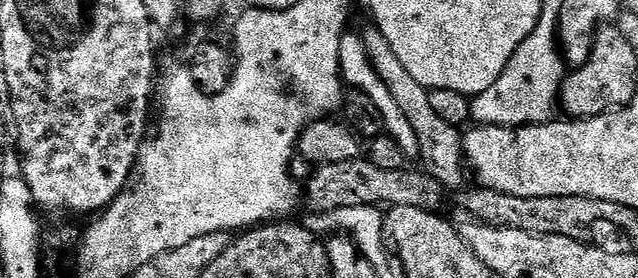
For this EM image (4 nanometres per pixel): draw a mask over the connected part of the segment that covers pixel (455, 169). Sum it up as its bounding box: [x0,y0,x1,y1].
[361,25,468,189]

